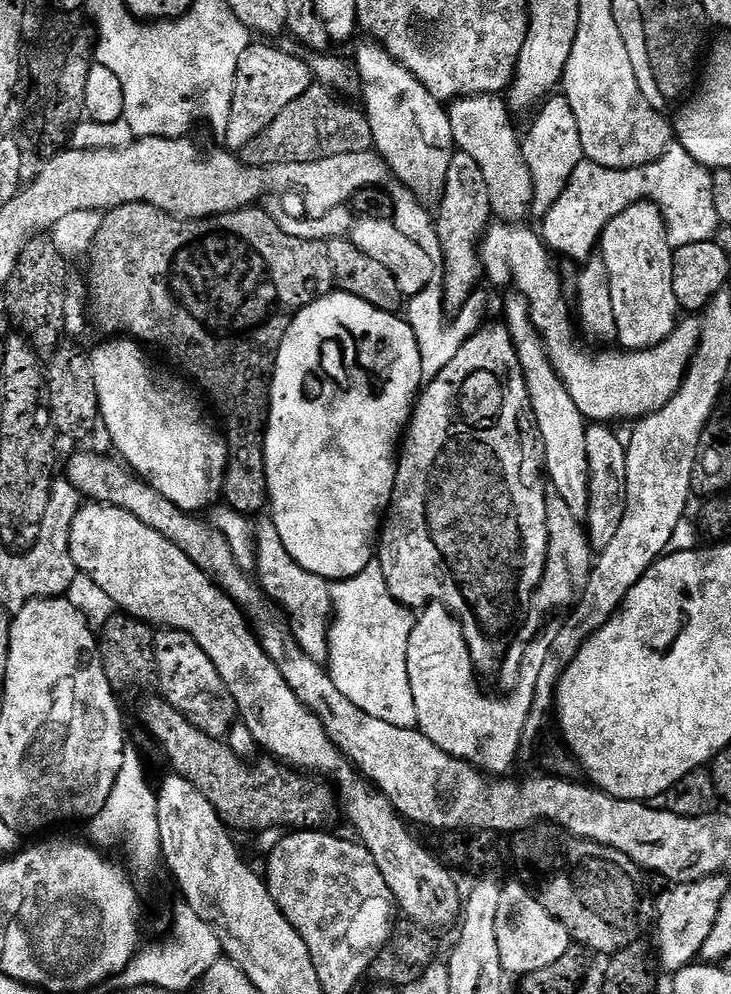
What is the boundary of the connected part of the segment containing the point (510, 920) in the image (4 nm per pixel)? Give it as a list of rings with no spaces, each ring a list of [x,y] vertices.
[[[516,884],[509,888],[501,887],[494,933],[497,935],[502,968],[509,977],[522,978],[534,970],[542,970],[542,966],[550,966],[550,962],[558,962],[558,958],[562,958],[562,954],[566,954],[566,950],[573,947],[574,941],[566,926],[555,920],[527,887]]]

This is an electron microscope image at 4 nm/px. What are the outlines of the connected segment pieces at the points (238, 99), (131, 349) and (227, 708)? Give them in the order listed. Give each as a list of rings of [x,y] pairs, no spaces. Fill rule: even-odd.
[[[249,43],[246,54],[242,54],[242,58],[238,62],[234,98],[230,106],[230,122],[226,126],[226,134],[222,138],[223,143],[228,143],[229,145],[225,145],[232,150],[244,148],[246,142],[250,142],[250,138],[258,138],[258,134],[262,130],[266,130],[266,126],[270,126],[270,122],[274,122],[274,118],[278,118],[278,114],[282,114],[282,110],[286,110],[286,106],[290,106],[290,102],[297,100],[308,88],[313,87],[313,84],[314,75],[304,60],[279,53],[275,46],[268,45],[267,48],[264,44]]]
[[[131,338],[105,340],[108,340],[105,344],[91,349],[90,359],[94,386],[100,399],[102,428],[108,431],[113,446],[120,451],[119,459],[151,488],[158,490],[162,498],[174,502],[174,506],[178,506],[184,512],[200,514],[203,508],[203,512],[211,509],[221,499],[224,491],[224,475],[228,469],[228,446],[223,435],[208,425],[208,420],[204,417],[204,408],[200,405],[201,397],[193,391],[187,379],[179,375],[171,376],[160,368],[152,368],[147,354],[144,353],[147,351],[137,341]]]
[[[173,628],[161,631],[156,641],[156,668],[161,671],[160,688],[164,691],[161,692],[162,698],[167,704],[174,706],[174,710],[188,717],[198,726],[198,730],[208,736],[227,737],[237,715],[236,706],[218,670],[214,670],[214,662],[206,658],[206,650],[202,650],[190,634]]]

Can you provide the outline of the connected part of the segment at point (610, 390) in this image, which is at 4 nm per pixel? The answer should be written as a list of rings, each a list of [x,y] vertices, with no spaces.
[[[492,222],[488,225],[488,231],[480,242],[480,263],[483,275],[492,284],[504,288],[511,282],[517,293],[526,301],[530,319],[536,326],[536,331],[544,339],[548,357],[552,360],[558,378],[564,386],[570,398],[574,398],[574,406],[588,422],[613,422],[612,420],[639,421],[650,415],[651,412],[662,410],[674,394],[682,386],[684,376],[688,373],[688,365],[692,363],[692,357],[696,355],[696,348],[700,345],[701,321],[696,318],[684,318],[677,323],[673,332],[667,336],[658,346],[643,349],[639,354],[629,354],[627,351],[620,352],[591,352],[580,341],[581,333],[574,323],[574,312],[568,309],[568,300],[564,297],[564,284],[560,281],[560,272],[556,269],[553,253],[544,243],[539,231],[531,232],[520,222]]]

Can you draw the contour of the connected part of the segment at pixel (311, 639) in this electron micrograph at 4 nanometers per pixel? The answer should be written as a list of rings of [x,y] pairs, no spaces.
[[[264,518],[260,525],[256,524],[254,572],[258,577],[259,587],[271,603],[279,606],[292,625],[292,633],[298,646],[311,658],[316,665],[323,665],[328,659],[328,627],[332,625],[332,590],[329,581],[323,580],[318,574],[310,574],[286,554],[286,546],[282,546],[282,538],[278,538],[278,530],[271,519]]]

